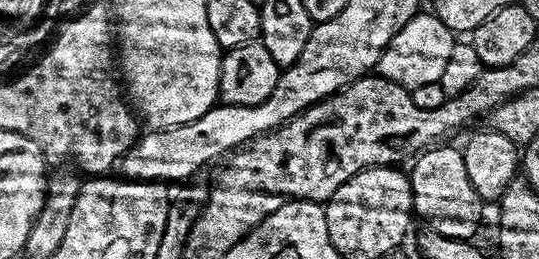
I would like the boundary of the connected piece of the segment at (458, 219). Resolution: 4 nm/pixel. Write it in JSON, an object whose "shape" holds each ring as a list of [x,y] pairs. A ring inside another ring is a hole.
{"shape":[[[434,145],[412,160],[413,171],[410,170],[408,176],[413,190],[413,210],[443,237],[469,241],[481,223],[483,201],[475,193],[471,177],[467,177],[467,165],[463,165],[461,151],[445,146],[449,145]]]}

